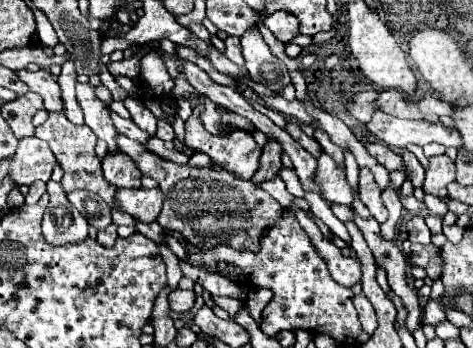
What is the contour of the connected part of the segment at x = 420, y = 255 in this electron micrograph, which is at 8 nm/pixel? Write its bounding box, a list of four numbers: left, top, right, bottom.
[408,244,442,280]

